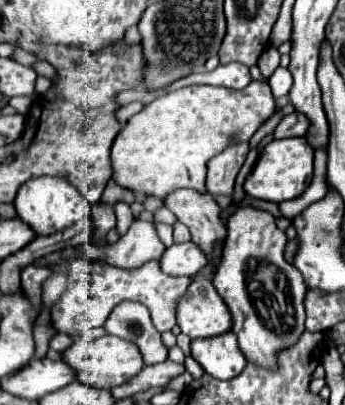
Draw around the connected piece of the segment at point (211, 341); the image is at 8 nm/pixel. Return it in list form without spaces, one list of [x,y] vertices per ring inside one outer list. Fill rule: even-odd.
[[[227,331],[217,337],[191,341],[191,355],[215,379],[233,379],[245,367],[245,357],[237,345],[237,337]]]

